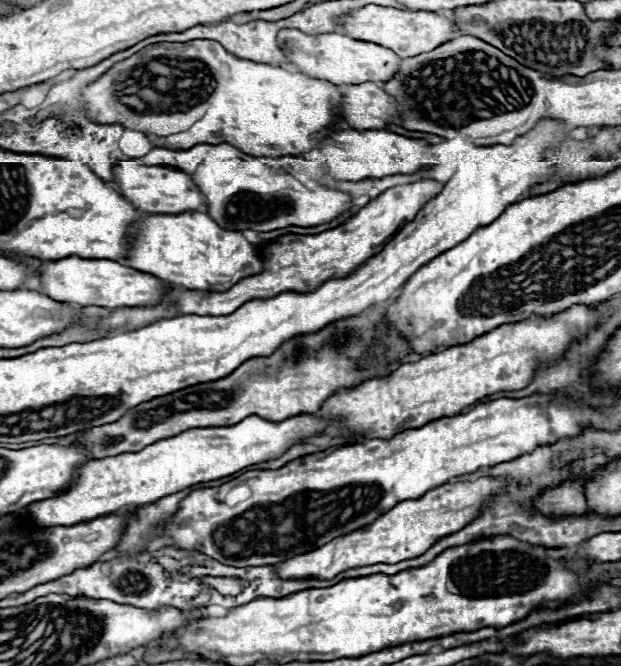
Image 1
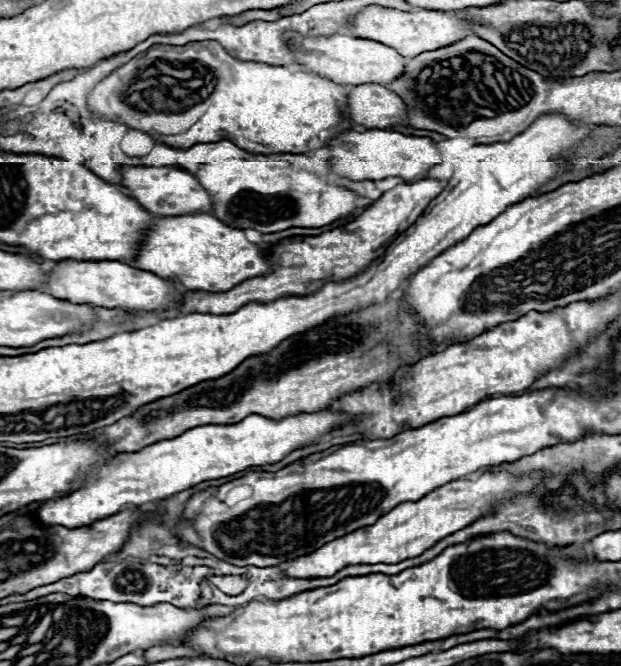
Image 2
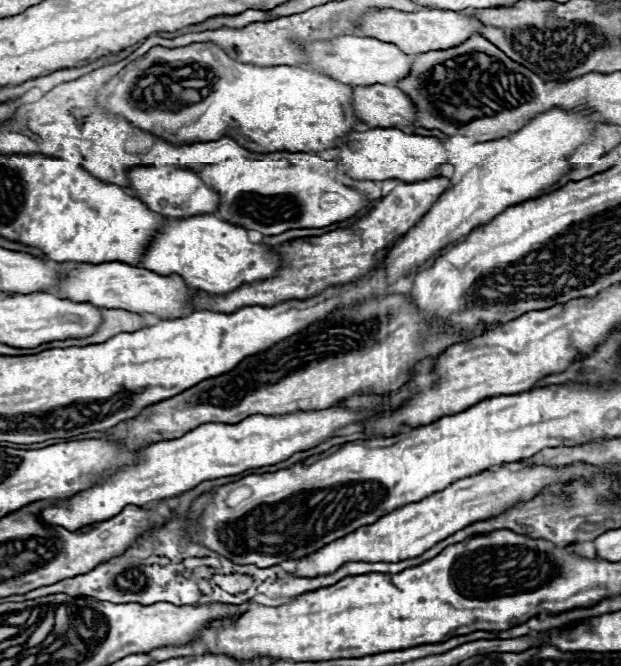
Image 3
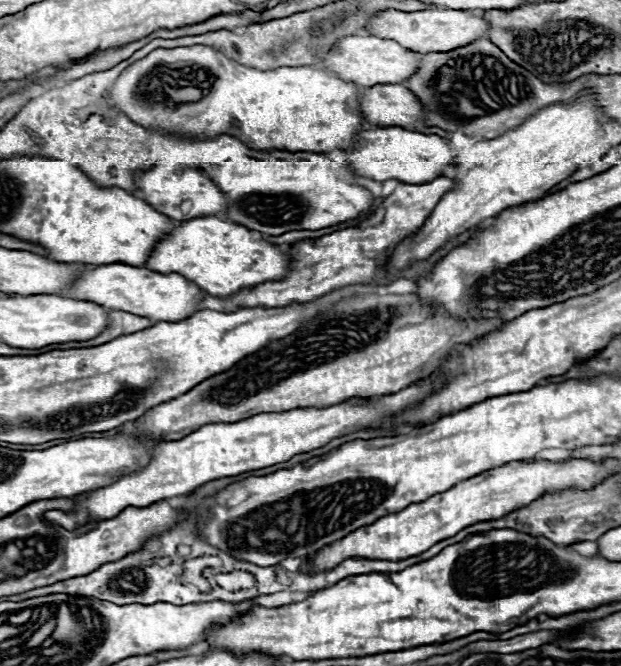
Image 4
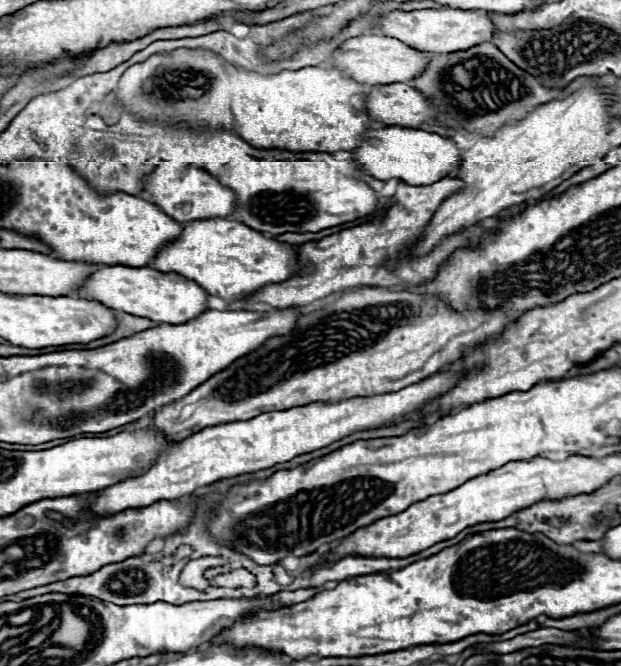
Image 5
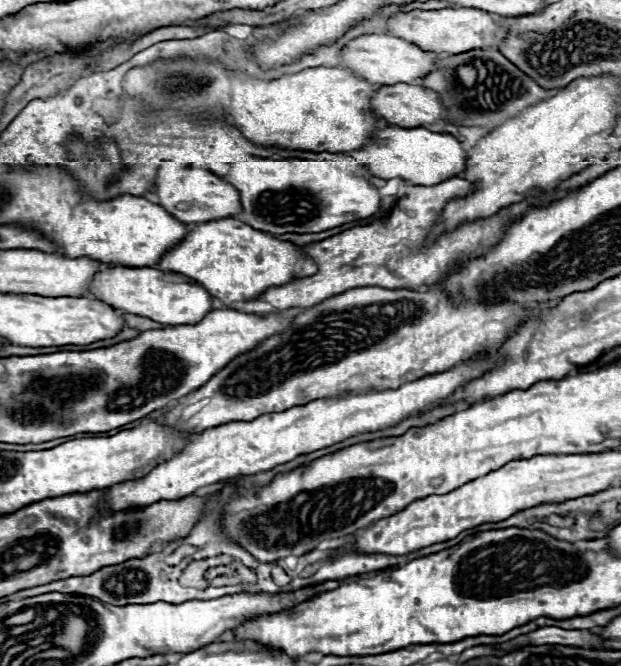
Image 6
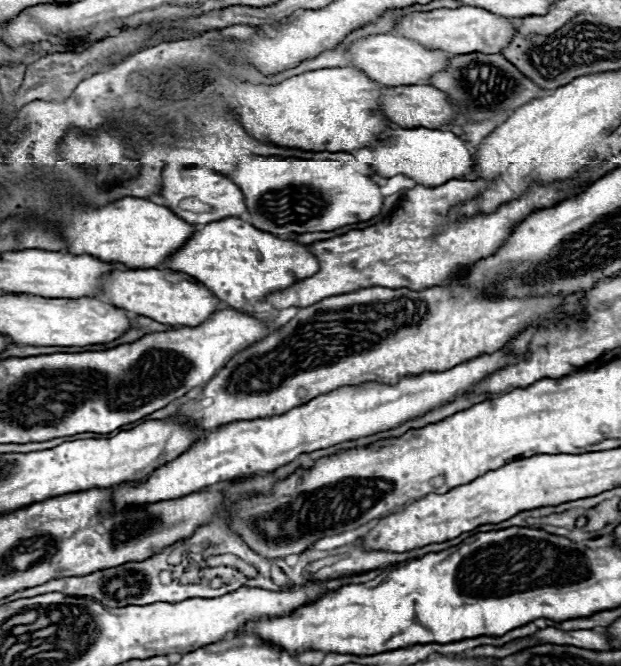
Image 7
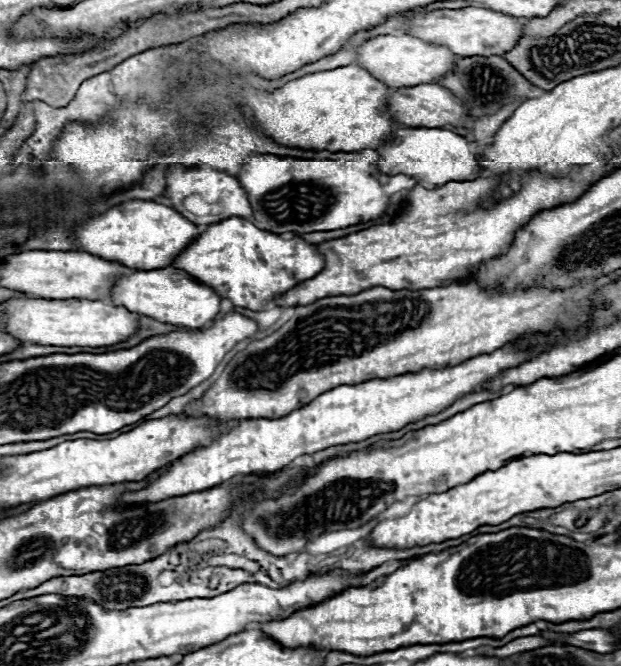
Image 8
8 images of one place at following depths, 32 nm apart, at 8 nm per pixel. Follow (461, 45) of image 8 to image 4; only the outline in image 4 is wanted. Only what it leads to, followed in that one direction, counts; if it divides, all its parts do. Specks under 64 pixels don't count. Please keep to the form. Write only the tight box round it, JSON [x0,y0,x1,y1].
[366,8,488,54]

